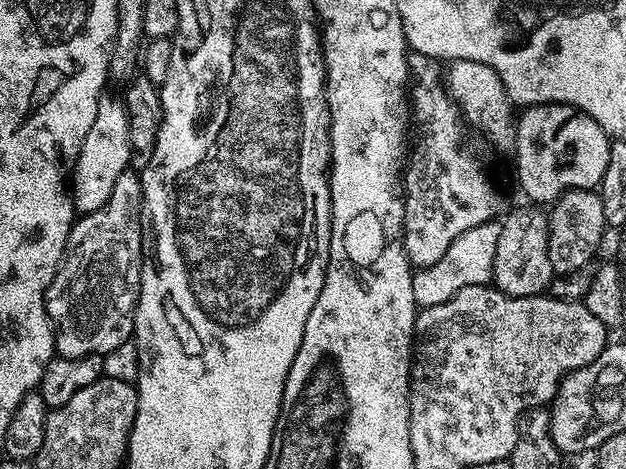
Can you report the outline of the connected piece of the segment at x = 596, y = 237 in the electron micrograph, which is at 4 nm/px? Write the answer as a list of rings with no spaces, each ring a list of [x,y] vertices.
[[[575,188],[572,192],[563,192],[551,205],[548,217],[548,253],[550,266],[556,276],[568,276],[589,267],[588,263],[596,256],[596,247],[606,233],[602,198],[599,191]]]

